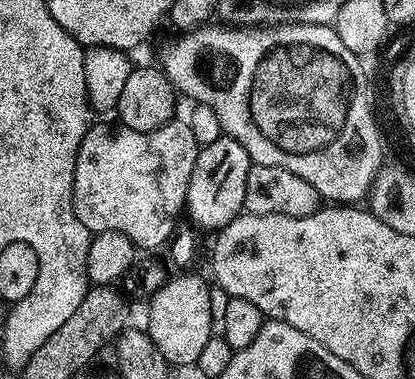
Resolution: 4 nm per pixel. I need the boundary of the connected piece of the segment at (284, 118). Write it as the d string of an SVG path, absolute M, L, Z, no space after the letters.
M281 23L275 26L271 25L223 25L227 27L211 27L212 25L199 25L194 29L187 29L182 32L183 35L176 43L171 43L167 47L167 52L163 55L163 63L161 69L166 73L167 80L176 89L180 96L188 95L191 101L195 103L204 103L209 105L209 109L213 109L213 113L217 113L217 121L221 121L223 126L223 135L228 139L235 139L245 149L245 153L249 153L252 164L260 163L261 165L269 165L270 167L280 167L281 169L289 169L289 173L297 173L297 177L305 177L305 181L309 181L309 185L313 185L313 189L317 189L317 193L327 201L335 205L355 205L360 201L359 198L364 198L364 195L370 190L371 181L375 178L376 165L382 164L383 159L383 143L379 140L379 127L375 124L375 115L371 112L371 83L367 80L367 75L363 72L360 56L353 54L349 49L345 49L344 43L341 42L341 37L337 37L334 26L326 23Z

